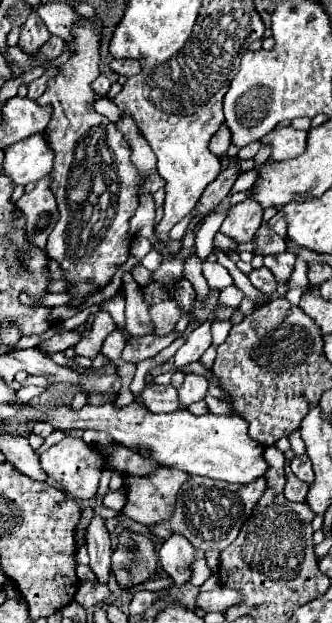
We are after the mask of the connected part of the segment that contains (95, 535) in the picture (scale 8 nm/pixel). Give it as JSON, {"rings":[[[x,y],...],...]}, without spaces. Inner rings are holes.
{"rings":[[[96,515],[92,519],[92,523],[86,529],[86,547],[88,547],[88,555],[90,555],[90,567],[96,573],[96,579],[100,583],[108,583],[110,577],[110,533],[106,531],[104,525],[104,517]]]}

